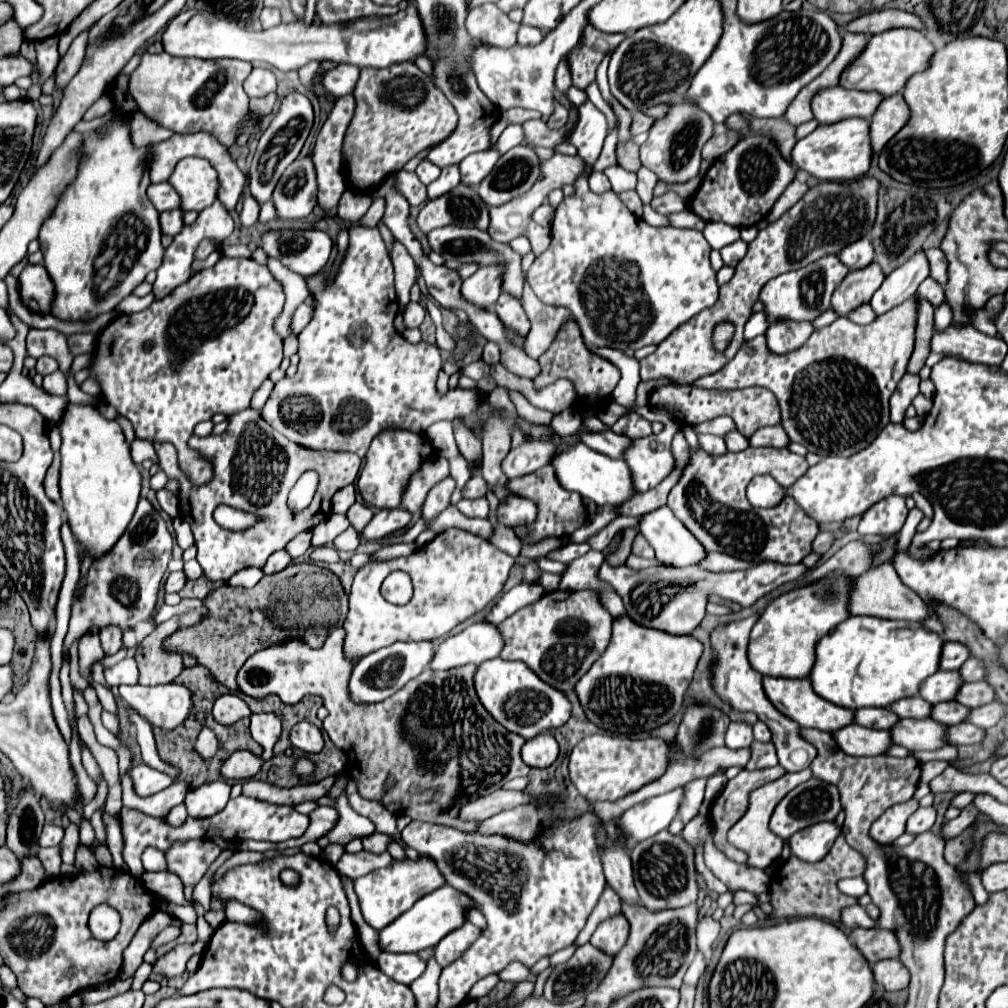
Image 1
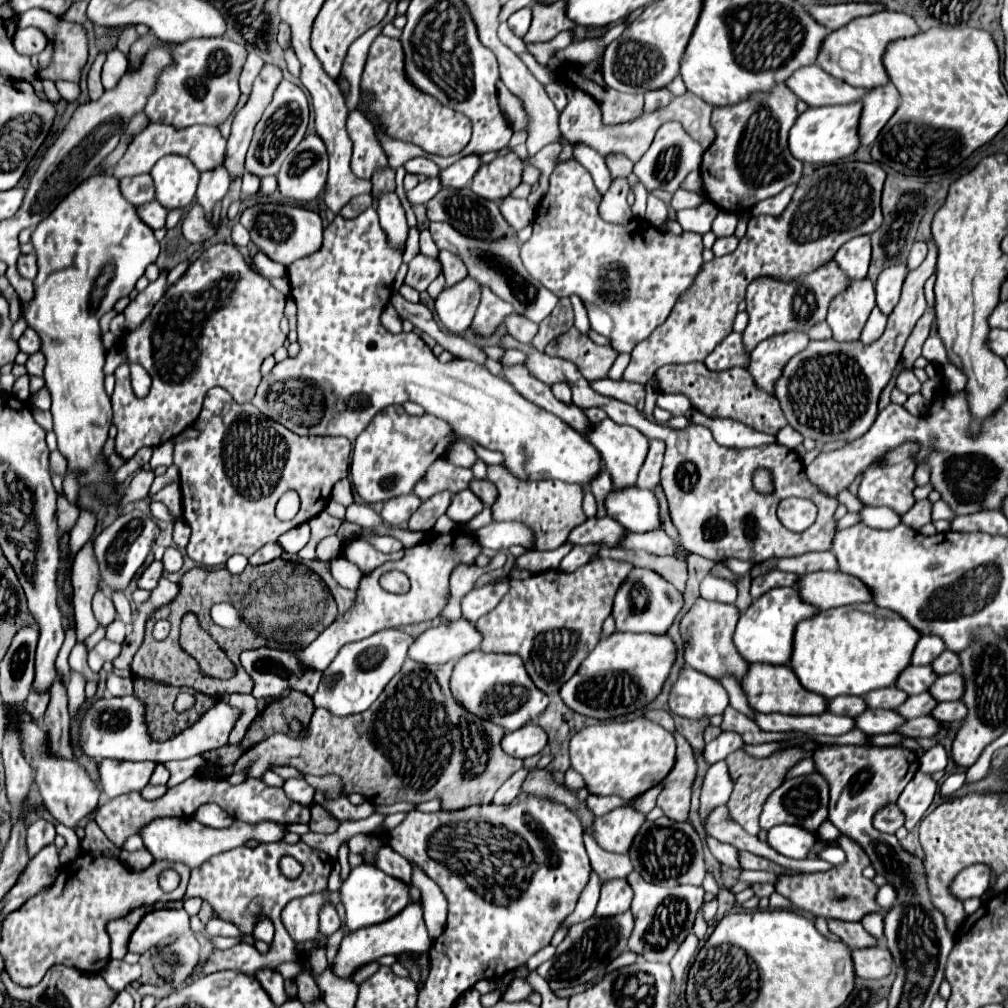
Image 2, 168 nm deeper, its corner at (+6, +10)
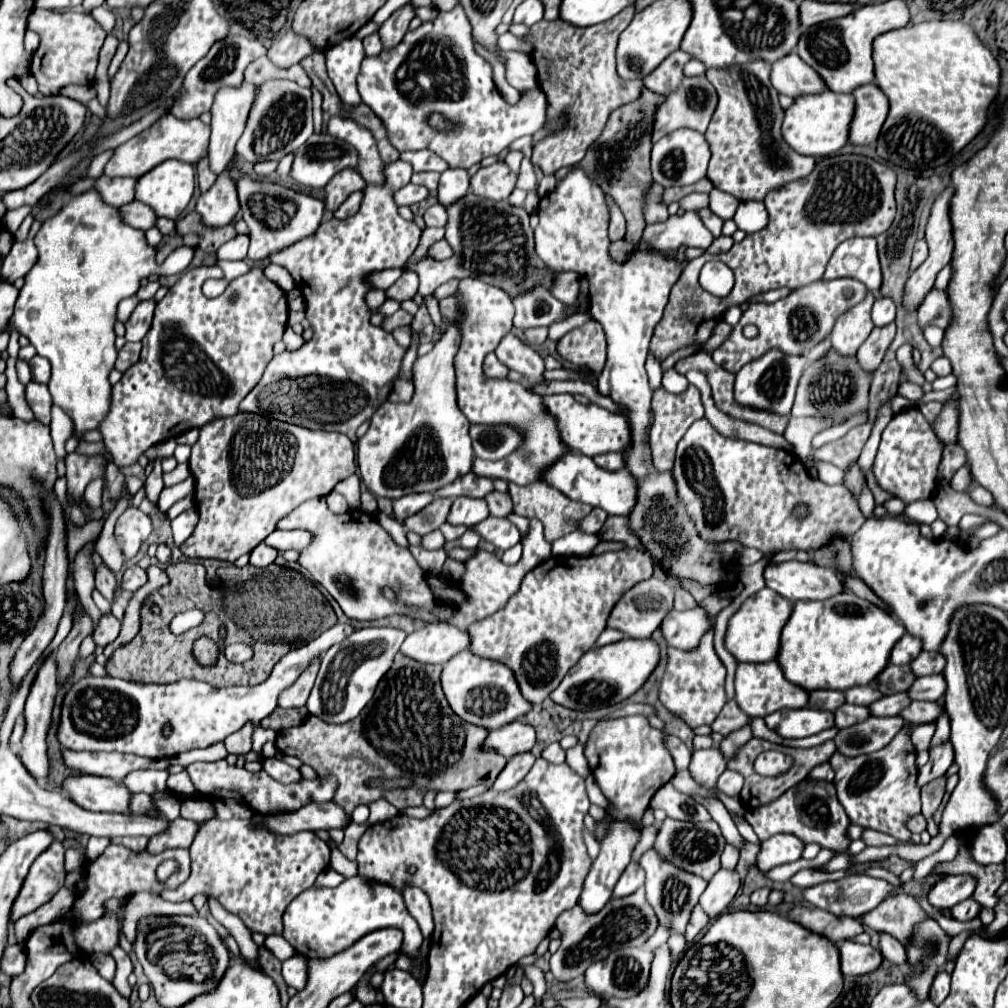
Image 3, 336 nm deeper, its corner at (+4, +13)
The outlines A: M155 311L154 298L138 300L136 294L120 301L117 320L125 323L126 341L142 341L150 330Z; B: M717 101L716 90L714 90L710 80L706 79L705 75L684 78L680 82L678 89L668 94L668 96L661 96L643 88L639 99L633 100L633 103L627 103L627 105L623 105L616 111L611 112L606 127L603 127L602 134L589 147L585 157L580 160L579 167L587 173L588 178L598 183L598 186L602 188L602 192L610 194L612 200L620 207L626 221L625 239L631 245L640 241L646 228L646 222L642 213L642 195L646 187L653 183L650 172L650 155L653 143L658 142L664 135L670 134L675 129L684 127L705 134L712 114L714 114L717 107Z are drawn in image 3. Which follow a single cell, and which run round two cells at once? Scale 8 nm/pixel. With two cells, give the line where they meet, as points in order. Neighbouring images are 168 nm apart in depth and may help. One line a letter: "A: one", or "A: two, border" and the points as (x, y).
A: two, border (139, 300), (132, 311), (125, 322)
B: two, border (665, 96), (657, 105), (652, 116), (650, 134), (650, 142), (652, 144)

